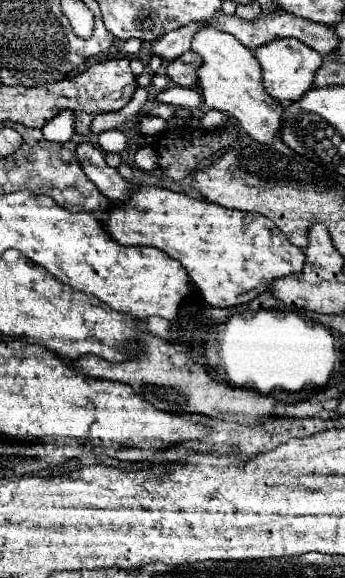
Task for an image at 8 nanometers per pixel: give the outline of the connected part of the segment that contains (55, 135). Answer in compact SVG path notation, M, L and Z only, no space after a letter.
M60 111L58 115L54 115L54 119L50 119L42 133L48 141L70 141L74 137L74 111Z

